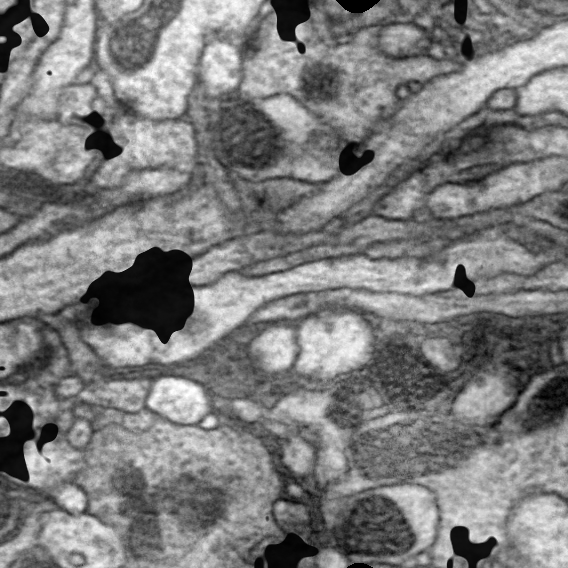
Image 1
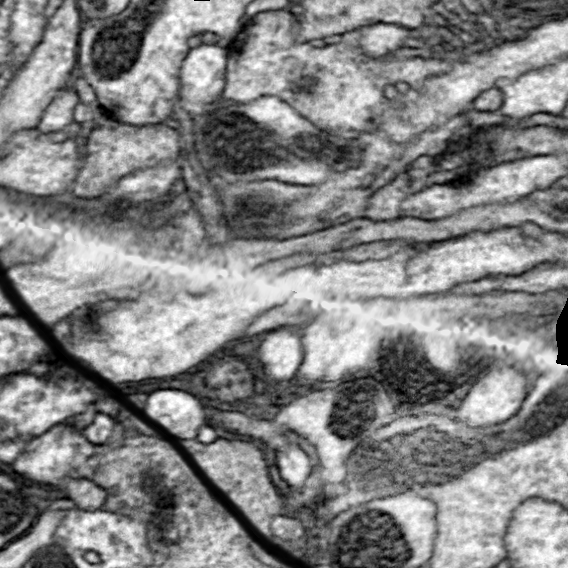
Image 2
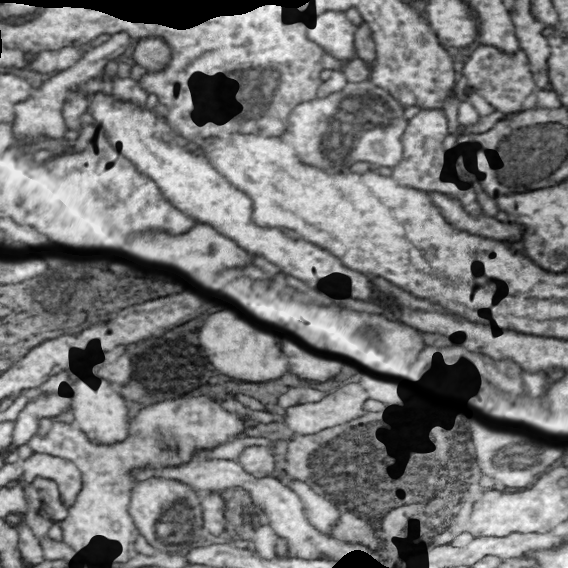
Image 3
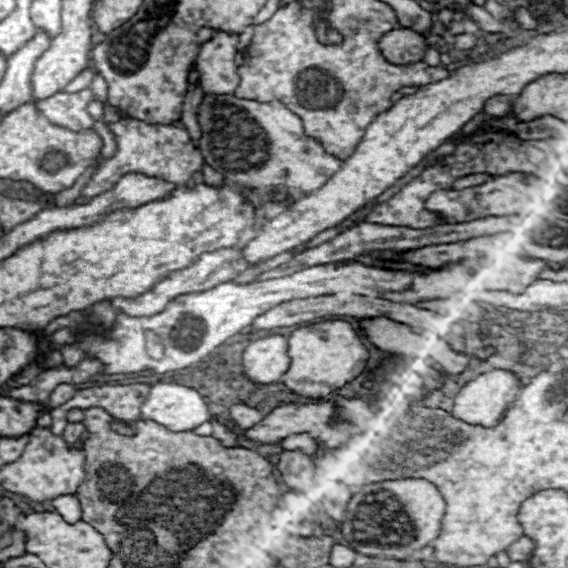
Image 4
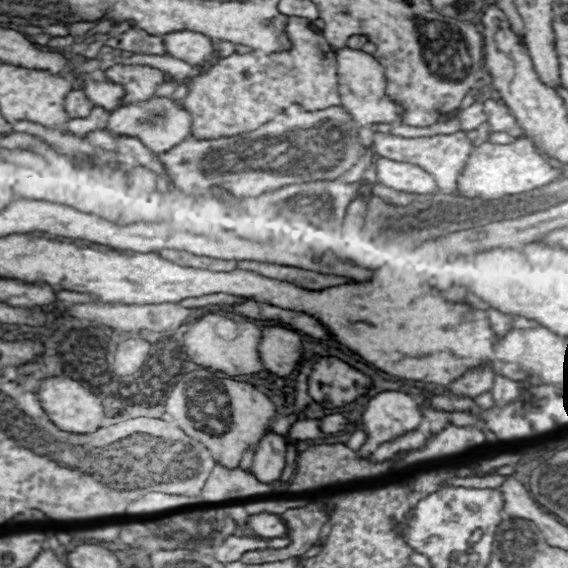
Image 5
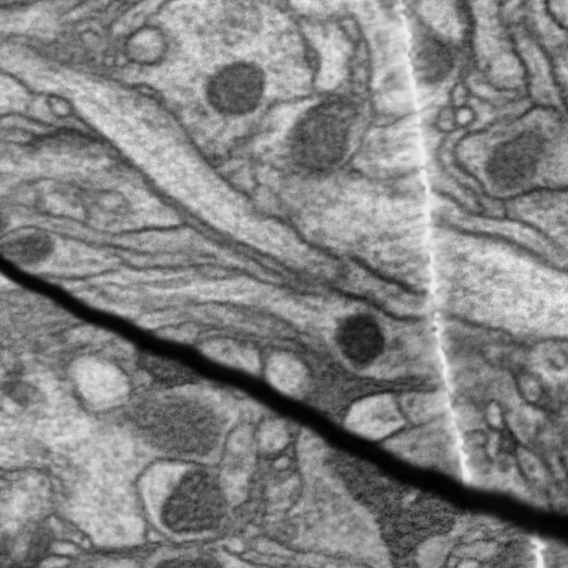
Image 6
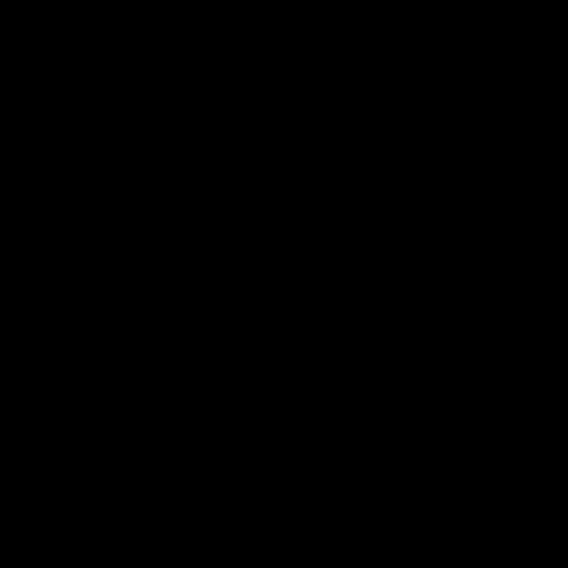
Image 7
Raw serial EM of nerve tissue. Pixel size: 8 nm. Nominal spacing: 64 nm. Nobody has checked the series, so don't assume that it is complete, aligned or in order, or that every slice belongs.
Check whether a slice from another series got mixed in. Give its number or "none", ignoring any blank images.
none

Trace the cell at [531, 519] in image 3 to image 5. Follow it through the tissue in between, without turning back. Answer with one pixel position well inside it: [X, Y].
[442, 523]

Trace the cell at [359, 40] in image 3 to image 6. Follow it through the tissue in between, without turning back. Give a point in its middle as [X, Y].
[359, 65]

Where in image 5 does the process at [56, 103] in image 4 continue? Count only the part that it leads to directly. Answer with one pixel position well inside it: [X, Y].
[497, 116]

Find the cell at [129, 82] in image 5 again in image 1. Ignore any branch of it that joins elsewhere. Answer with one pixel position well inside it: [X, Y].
[351, 86]

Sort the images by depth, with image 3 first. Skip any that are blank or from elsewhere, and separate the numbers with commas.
3, 6, 4, 1, 2, 5

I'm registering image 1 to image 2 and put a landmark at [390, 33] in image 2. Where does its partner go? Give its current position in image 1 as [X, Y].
[402, 33]

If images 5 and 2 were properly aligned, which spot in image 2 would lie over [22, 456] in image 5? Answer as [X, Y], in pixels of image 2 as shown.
[546, 443]

